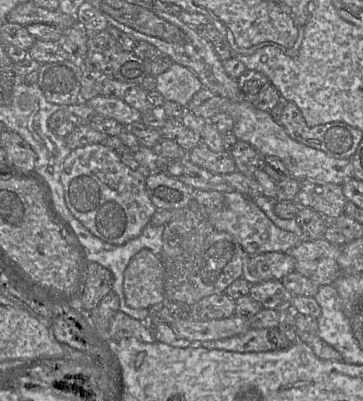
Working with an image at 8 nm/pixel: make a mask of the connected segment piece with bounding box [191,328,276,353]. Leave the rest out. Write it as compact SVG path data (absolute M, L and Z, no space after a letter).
M250 328L245 334L231 338L203 342L191 342L191 347L225 350L230 352L268 352L276 350L267 338L268 329Z

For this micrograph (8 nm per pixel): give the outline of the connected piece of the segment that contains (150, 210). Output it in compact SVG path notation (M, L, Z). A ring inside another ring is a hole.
M104 143L89 144L73 149L63 164L61 183L65 202L71 213L95 236L113 244L122 245L138 237L157 211L146 189L146 178L121 161L121 155Z

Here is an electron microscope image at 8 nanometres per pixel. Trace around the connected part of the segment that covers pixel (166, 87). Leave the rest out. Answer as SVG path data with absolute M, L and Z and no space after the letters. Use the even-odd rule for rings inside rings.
M175 62L156 76L156 90L167 101L187 107L192 97L202 88L198 77L189 68Z

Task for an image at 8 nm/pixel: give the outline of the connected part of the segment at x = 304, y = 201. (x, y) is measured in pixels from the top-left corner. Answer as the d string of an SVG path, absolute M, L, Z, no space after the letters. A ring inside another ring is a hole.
M300 181L296 203L300 207L312 208L327 220L335 220L344 214L347 202L341 185Z

